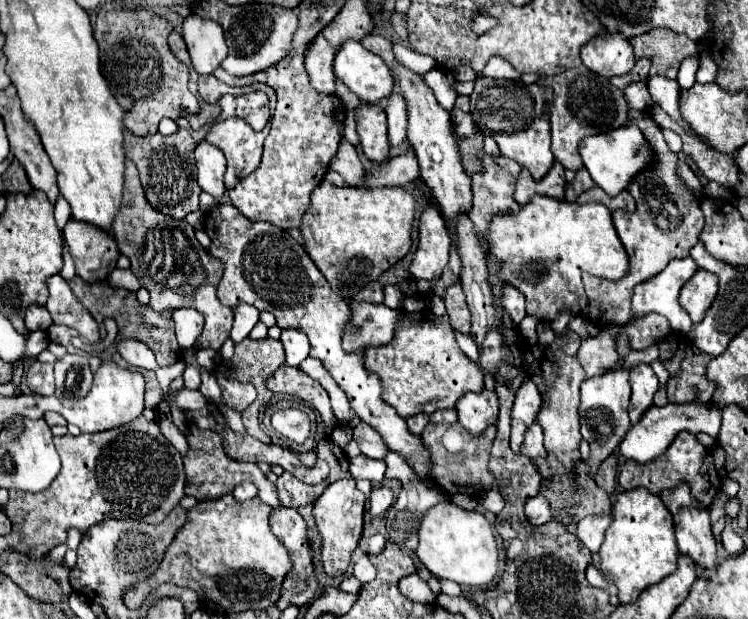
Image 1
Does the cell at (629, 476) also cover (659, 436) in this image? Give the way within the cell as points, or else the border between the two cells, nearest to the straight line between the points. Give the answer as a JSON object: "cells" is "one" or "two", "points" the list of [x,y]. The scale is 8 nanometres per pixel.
{"cells":"two","points":[[623,461],[632,460],[639,464],[648,464],[651,460],[656,460],[667,451],[667,448],[673,443],[679,432],[685,431],[695,435]]}

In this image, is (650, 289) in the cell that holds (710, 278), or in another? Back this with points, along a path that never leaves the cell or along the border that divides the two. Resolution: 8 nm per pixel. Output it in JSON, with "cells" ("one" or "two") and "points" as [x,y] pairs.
{"cells":"two","points":[[694,323],[689,313],[681,306],[679,296],[681,288],[691,279],[691,276],[695,274],[698,267]]}

